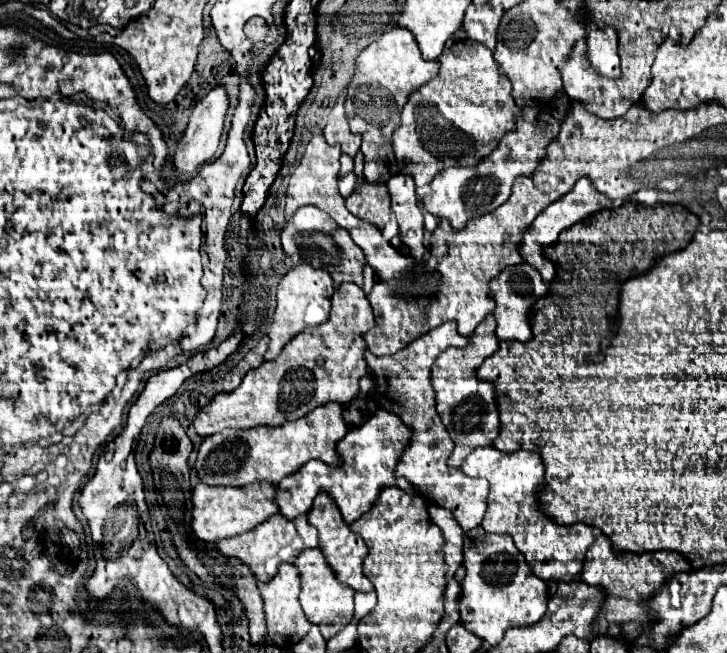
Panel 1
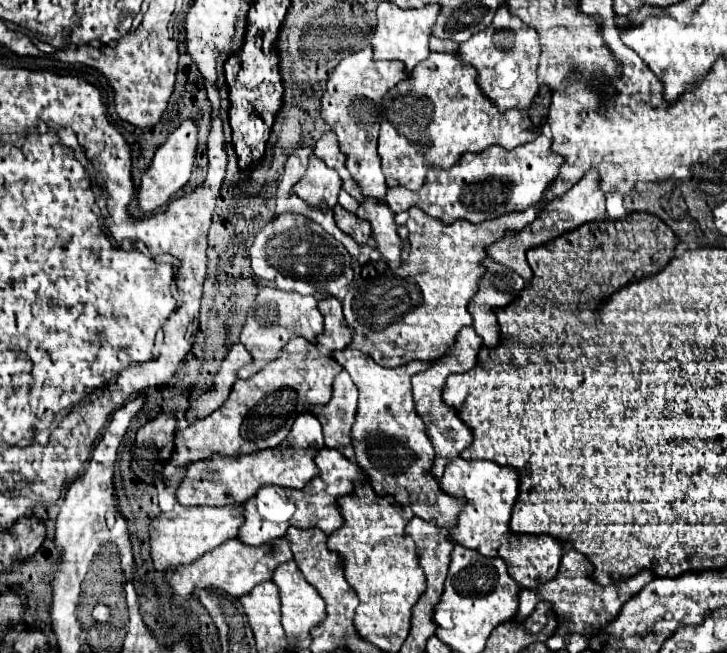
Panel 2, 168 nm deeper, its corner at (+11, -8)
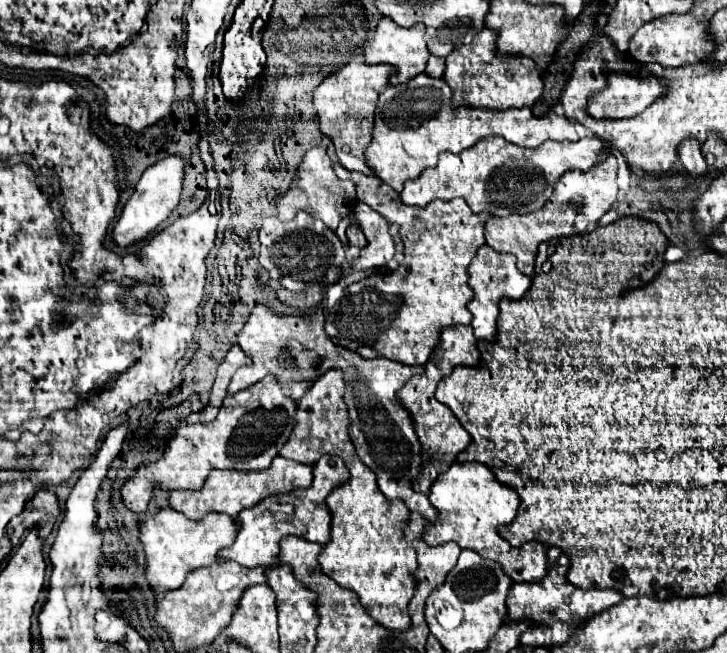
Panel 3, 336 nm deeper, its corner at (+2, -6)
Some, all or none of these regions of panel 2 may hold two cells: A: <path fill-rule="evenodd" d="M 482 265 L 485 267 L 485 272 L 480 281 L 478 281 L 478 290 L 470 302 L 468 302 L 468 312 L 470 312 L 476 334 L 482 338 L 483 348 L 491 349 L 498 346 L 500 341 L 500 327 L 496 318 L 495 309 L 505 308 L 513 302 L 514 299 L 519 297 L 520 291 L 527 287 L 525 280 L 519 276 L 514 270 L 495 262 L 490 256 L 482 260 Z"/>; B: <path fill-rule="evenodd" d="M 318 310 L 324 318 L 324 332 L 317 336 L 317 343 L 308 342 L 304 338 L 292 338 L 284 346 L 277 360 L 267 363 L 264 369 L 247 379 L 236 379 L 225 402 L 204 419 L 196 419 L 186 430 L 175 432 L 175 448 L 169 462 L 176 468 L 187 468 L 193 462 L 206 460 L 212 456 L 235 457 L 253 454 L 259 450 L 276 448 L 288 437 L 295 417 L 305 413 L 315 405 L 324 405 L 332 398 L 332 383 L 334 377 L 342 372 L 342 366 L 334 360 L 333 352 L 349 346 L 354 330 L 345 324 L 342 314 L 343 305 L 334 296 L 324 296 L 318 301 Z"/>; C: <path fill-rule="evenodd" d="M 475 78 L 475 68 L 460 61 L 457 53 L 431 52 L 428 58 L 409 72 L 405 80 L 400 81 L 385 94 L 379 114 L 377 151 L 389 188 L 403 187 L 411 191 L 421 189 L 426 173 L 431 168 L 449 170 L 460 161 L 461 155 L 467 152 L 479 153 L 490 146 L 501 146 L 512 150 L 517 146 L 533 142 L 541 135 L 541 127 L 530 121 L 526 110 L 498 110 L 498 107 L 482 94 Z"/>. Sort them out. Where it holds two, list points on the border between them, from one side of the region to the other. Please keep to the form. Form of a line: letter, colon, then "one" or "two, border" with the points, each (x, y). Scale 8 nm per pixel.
A: one
B: one
C: one

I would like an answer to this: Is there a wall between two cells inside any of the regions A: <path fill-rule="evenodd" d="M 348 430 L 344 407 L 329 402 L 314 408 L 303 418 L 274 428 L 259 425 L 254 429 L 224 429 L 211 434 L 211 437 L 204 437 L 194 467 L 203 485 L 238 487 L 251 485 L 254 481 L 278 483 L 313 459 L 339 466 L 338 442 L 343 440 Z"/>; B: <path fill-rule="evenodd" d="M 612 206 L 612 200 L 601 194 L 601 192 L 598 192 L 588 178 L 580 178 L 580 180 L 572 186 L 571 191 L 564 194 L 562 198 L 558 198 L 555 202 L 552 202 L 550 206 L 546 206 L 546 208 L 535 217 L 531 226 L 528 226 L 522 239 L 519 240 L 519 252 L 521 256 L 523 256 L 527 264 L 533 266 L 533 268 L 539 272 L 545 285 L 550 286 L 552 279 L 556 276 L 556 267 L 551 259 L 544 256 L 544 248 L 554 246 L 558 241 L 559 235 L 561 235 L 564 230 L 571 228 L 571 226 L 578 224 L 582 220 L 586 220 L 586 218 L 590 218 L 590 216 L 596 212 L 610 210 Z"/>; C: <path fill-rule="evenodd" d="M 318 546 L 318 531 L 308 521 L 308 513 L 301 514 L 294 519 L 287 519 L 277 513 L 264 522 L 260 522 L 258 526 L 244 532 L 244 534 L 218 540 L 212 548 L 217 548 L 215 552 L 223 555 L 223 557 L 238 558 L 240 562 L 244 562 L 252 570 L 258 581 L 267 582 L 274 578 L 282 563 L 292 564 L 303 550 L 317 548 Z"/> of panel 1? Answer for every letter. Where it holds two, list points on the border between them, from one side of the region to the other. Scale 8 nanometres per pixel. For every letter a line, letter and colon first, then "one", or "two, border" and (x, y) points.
A: one
B: one
C: one

